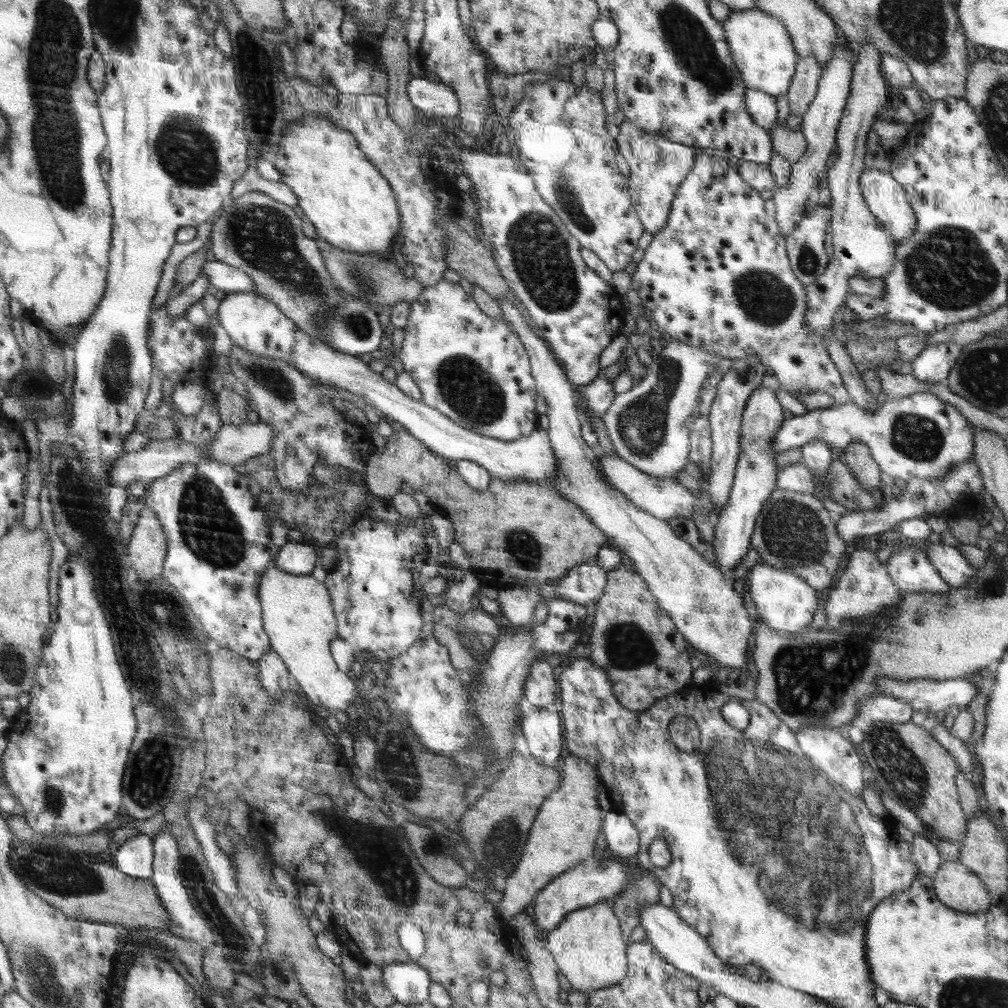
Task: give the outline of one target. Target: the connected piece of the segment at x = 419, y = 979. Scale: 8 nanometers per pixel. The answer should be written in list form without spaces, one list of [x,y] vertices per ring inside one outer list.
[[[419,960],[390,963],[381,969],[381,980],[397,1002],[408,1006],[427,999],[433,981],[428,971],[421,967]]]

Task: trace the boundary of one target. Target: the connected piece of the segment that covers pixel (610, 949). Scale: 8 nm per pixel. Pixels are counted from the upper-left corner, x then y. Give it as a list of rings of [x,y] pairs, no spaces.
[[[598,902],[568,914],[556,929],[548,932],[545,948],[552,953],[573,990],[595,992],[625,978],[628,972],[627,946],[621,932],[621,919],[614,915],[609,903]]]

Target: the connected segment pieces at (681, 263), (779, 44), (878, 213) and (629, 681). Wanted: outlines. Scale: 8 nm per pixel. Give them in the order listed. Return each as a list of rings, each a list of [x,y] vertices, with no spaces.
[[[706,153],[696,156],[693,169],[681,183],[677,196],[673,198],[673,206],[665,226],[653,235],[650,245],[644,250],[644,256],[637,263],[637,268],[631,274],[631,289],[638,294],[641,304],[652,311],[652,323],[662,332],[669,334],[670,338],[680,342],[690,343],[692,346],[704,347],[714,354],[721,354],[724,358],[733,361],[739,358],[756,357],[764,366],[764,371],[772,370],[780,382],[781,389],[789,394],[802,396],[812,391],[822,391],[830,394],[834,405],[842,405],[850,402],[850,395],[844,387],[840,373],[830,358],[824,343],[824,338],[809,330],[809,323],[805,321],[808,312],[808,295],[805,287],[797,281],[792,267],[789,265],[788,240],[781,233],[780,224],[772,216],[768,216],[764,210],[764,200],[758,196],[758,192],[742,178],[731,160],[719,156],[708,156]]]
[[[756,8],[733,11],[723,21],[726,41],[730,42],[730,55],[738,62],[746,88],[761,90],[772,96],[785,95],[796,76],[798,61],[793,39],[778,18]]]
[[[866,167],[859,183],[870,212],[891,232],[896,242],[914,232],[914,209],[906,200],[905,190],[888,171]]]
[[[626,560],[607,572],[607,583],[602,596],[596,600],[596,611],[592,632],[588,635],[590,658],[600,670],[608,672],[614,686],[615,697],[631,711],[643,711],[652,707],[662,697],[670,696],[690,680],[692,666],[684,648],[684,638],[676,634],[676,624],[670,615],[656,606],[657,597],[648,592],[646,581],[635,567]]]

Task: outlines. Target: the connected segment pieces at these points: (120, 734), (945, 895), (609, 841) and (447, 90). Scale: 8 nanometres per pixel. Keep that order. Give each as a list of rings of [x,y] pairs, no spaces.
[[[69,553],[67,560],[60,566],[60,575],[58,580],[58,607],[55,609],[56,621],[52,624],[52,631],[47,640],[47,645],[42,657],[42,665],[38,666],[36,684],[29,690],[30,702],[26,705],[26,725],[22,726],[20,732],[9,731],[7,737],[7,747],[1,756],[4,779],[8,783],[7,788],[10,789],[12,796],[16,796],[20,800],[20,804],[26,810],[25,821],[28,826],[40,836],[50,836],[57,834],[90,834],[94,833],[109,822],[116,818],[116,812],[120,808],[122,802],[122,775],[126,768],[128,754],[130,754],[131,746],[137,731],[137,718],[135,710],[132,706],[132,695],[130,687],[122,674],[116,652],[114,652],[114,644],[112,644],[112,634],[108,628],[108,621],[104,616],[104,611],[96,598],[94,590],[94,577],[91,571],[91,562],[86,553]]]
[[[943,861],[932,878],[934,894],[951,910],[979,914],[994,904],[982,880],[960,861]]]
[[[608,811],[602,832],[606,838],[607,849],[615,858],[627,860],[637,854],[640,848],[640,834],[624,813]]]
[[[424,76],[412,77],[407,84],[407,95],[417,110],[435,117],[452,116],[450,120],[456,124],[460,102],[453,88]]]

